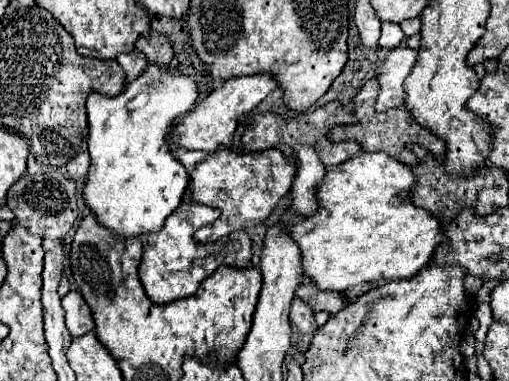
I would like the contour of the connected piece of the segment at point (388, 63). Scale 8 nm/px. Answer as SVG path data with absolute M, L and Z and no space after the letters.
M408 46L394 48L382 66L378 68L380 74L380 96L376 98L376 112L384 112L388 108L402 108L404 106L404 80L412 72L418 58L418 50Z

